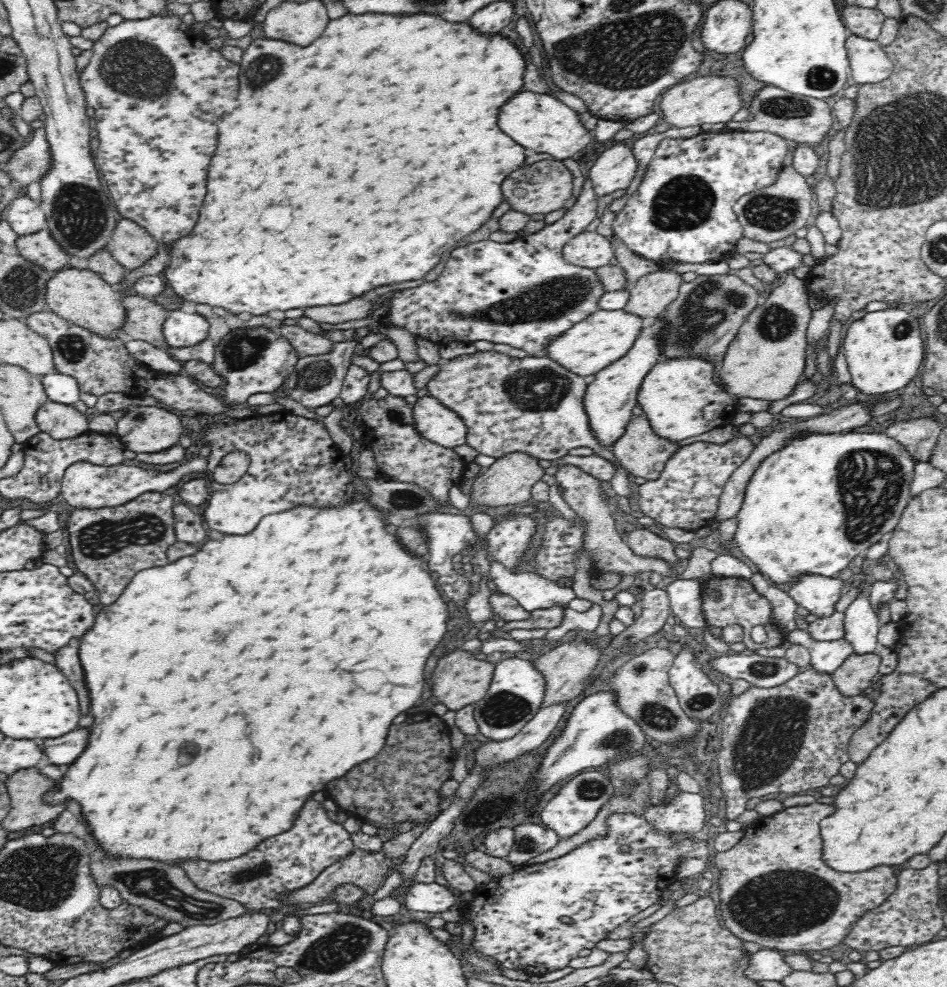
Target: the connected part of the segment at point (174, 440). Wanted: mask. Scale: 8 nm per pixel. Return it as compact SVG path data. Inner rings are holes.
M140 402L132 406L124 415L117 415L117 436L124 446L132 452L154 453L178 445L180 437L185 432L177 415L162 408L157 408L151 402Z

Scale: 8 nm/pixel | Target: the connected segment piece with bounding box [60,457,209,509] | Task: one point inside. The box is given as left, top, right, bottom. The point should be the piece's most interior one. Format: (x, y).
(84, 485)

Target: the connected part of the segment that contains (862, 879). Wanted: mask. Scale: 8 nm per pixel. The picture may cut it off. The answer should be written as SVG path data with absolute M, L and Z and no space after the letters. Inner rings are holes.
M812 803L802 806L793 806L785 808L784 810L777 812L769 817L762 817L758 822L752 823L743 830L744 836L739 842L724 852L717 852L713 856L716 870L720 873L719 885L720 888L720 916L724 919L725 927L734 934L734 936L741 939L743 942L750 942L760 945L763 949L773 949L778 951L790 951L790 952L815 952L822 951L829 948L841 945L842 942L848 937L854 924L869 911L880 907L890 895L894 895L897 890L897 877L894 875L894 868L890 866L876 866L876 868L870 868L870 871L856 872L856 873L842 873L834 871L823 860L823 840L821 837L820 823L830 813L833 813L835 808L832 804Z

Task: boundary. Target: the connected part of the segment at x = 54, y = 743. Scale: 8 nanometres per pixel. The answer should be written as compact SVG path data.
M82 728L82 730L74 730L74 732L66 734L66 736L54 738L54 740L42 740L41 749L48 756L50 764L70 764L86 748L88 734L90 734L90 730Z

